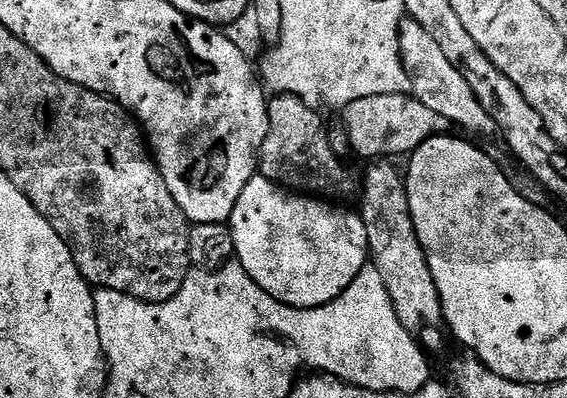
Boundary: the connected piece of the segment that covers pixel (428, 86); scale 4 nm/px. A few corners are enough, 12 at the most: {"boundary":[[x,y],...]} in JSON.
{"boundary":[[412,18],[399,25],[410,95],[464,133],[492,129],[464,77]]}

